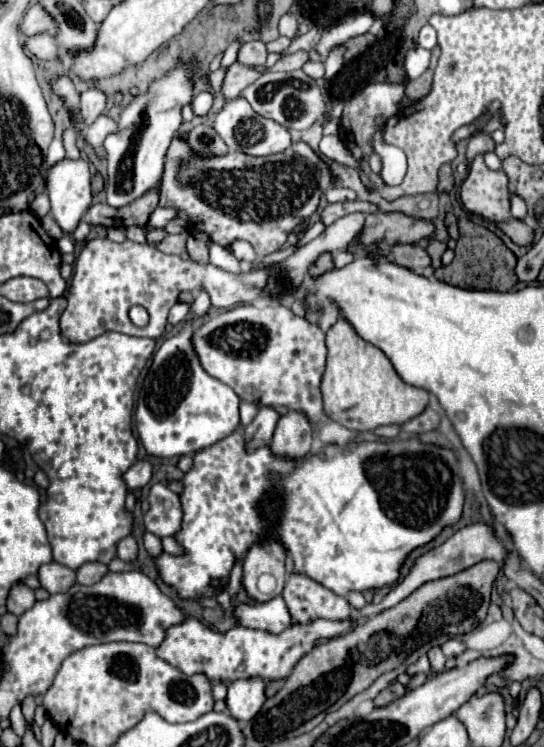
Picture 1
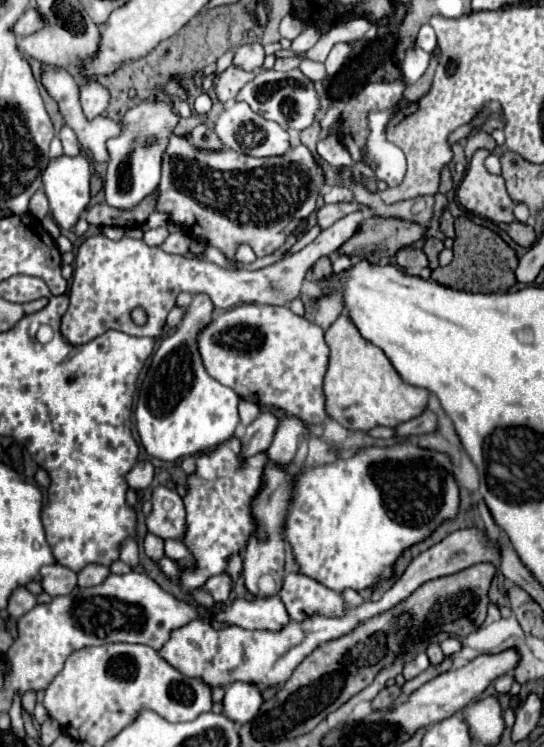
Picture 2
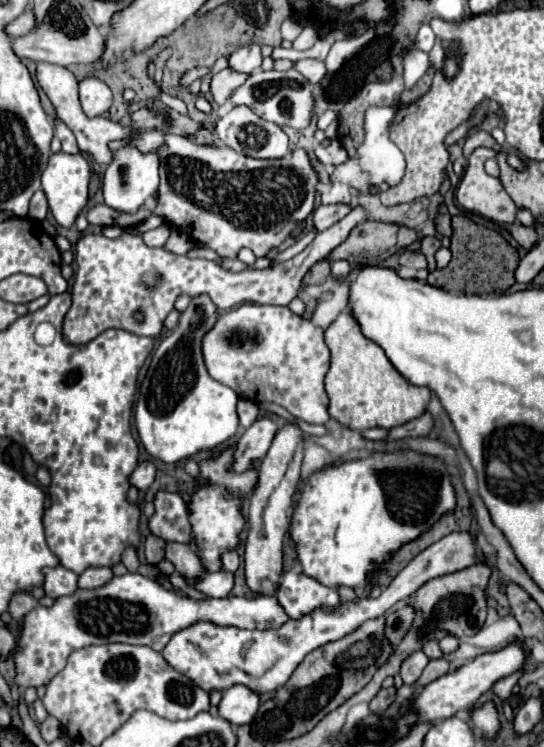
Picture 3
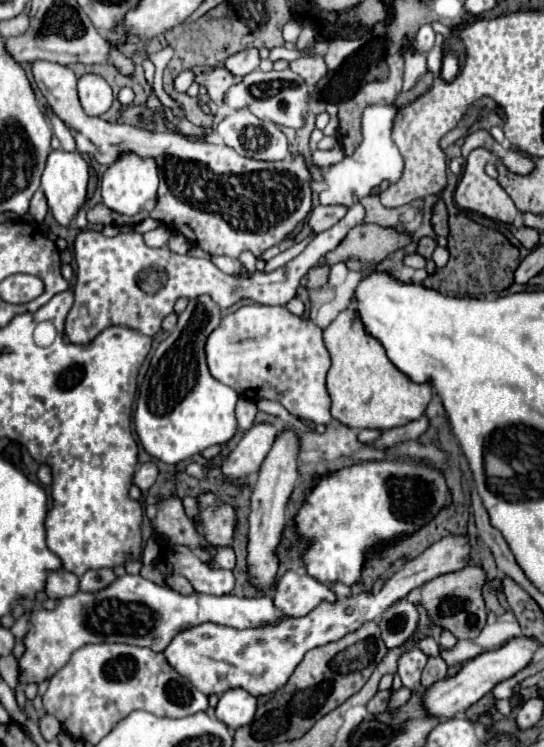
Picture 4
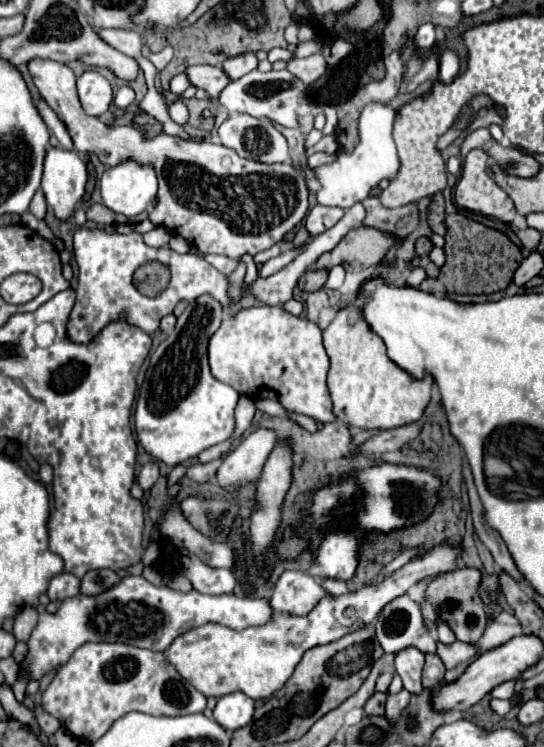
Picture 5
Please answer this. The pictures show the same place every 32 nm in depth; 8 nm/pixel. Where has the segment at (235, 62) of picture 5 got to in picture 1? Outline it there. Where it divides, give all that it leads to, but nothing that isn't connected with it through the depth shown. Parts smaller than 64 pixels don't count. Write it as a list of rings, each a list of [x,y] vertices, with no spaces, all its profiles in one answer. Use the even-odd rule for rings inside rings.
[[[256,40],[256,42],[248,42],[248,44],[240,46],[236,62],[242,66],[248,66],[248,68],[262,68],[266,62],[266,56],[268,56],[268,52],[266,52],[264,42]]]

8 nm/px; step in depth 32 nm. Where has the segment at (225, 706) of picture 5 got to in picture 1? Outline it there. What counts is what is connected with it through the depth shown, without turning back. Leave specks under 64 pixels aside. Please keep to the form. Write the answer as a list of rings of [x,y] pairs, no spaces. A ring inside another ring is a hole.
[[[236,680],[232,684],[228,684],[228,694],[226,694],[226,708],[228,714],[238,720],[238,722],[248,722],[252,720],[266,696],[264,696],[264,680]]]

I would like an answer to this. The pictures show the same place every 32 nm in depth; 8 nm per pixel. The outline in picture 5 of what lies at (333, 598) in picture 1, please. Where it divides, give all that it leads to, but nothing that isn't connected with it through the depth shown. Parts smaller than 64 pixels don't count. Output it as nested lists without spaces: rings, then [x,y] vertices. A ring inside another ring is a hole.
[[[286,570],[274,584],[270,606],[276,612],[304,616],[316,606],[322,596],[326,596],[326,592],[318,584],[318,580],[298,570]]]

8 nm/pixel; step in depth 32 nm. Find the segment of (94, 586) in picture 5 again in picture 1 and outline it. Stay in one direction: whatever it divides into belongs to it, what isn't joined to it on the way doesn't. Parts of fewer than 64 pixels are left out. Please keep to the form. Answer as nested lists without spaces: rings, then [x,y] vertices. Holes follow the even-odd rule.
[[[88,562],[88,564],[84,564],[76,574],[78,574],[78,582],[80,582],[80,584],[90,586],[90,584],[96,584],[106,572],[108,572],[108,566],[98,564],[98,562]]]

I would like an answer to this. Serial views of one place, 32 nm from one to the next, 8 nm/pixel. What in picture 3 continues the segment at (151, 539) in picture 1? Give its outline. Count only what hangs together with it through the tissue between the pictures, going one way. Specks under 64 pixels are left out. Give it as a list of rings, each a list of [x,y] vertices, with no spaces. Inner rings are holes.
[[[150,534],[144,543],[145,556],[148,564],[157,565],[165,557],[166,542]]]

